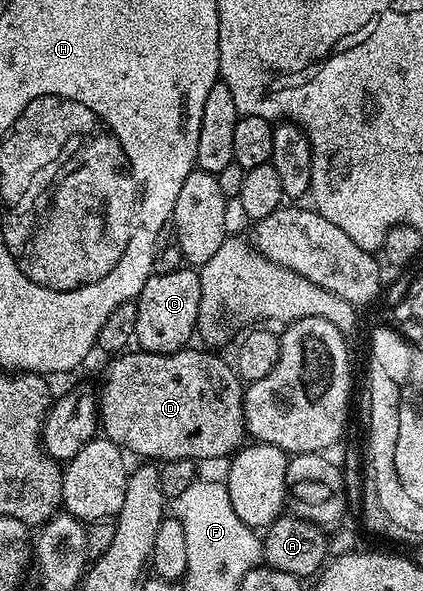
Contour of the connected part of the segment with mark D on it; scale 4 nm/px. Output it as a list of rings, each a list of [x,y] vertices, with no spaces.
[[[193,346],[186,347],[180,352],[142,352],[140,350],[129,350],[118,355],[117,360],[105,372],[105,381],[99,387],[99,428],[108,439],[120,446],[126,453],[134,452],[149,462],[164,462],[166,460],[191,460],[198,462],[204,460],[217,460],[220,456],[229,458],[234,455],[246,443],[247,429],[245,426],[245,393],[243,381],[237,375],[234,365],[209,352],[196,352]]]

